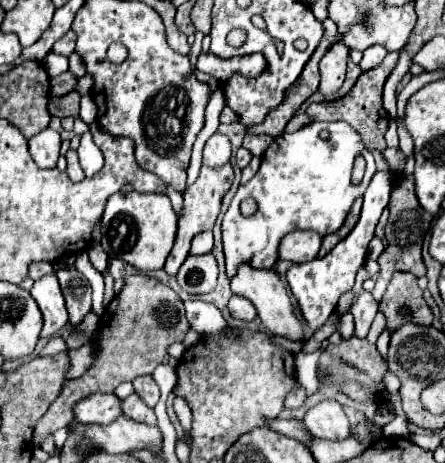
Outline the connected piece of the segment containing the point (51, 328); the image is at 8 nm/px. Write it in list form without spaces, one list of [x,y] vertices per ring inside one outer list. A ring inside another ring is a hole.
[[[50,274],[50,276],[44,276],[44,278],[36,280],[32,290],[30,290],[30,294],[36,300],[42,316],[44,316],[42,336],[44,338],[54,336],[68,322],[68,314],[66,314],[66,306],[64,306],[64,296],[60,292],[58,278],[54,274]]]

